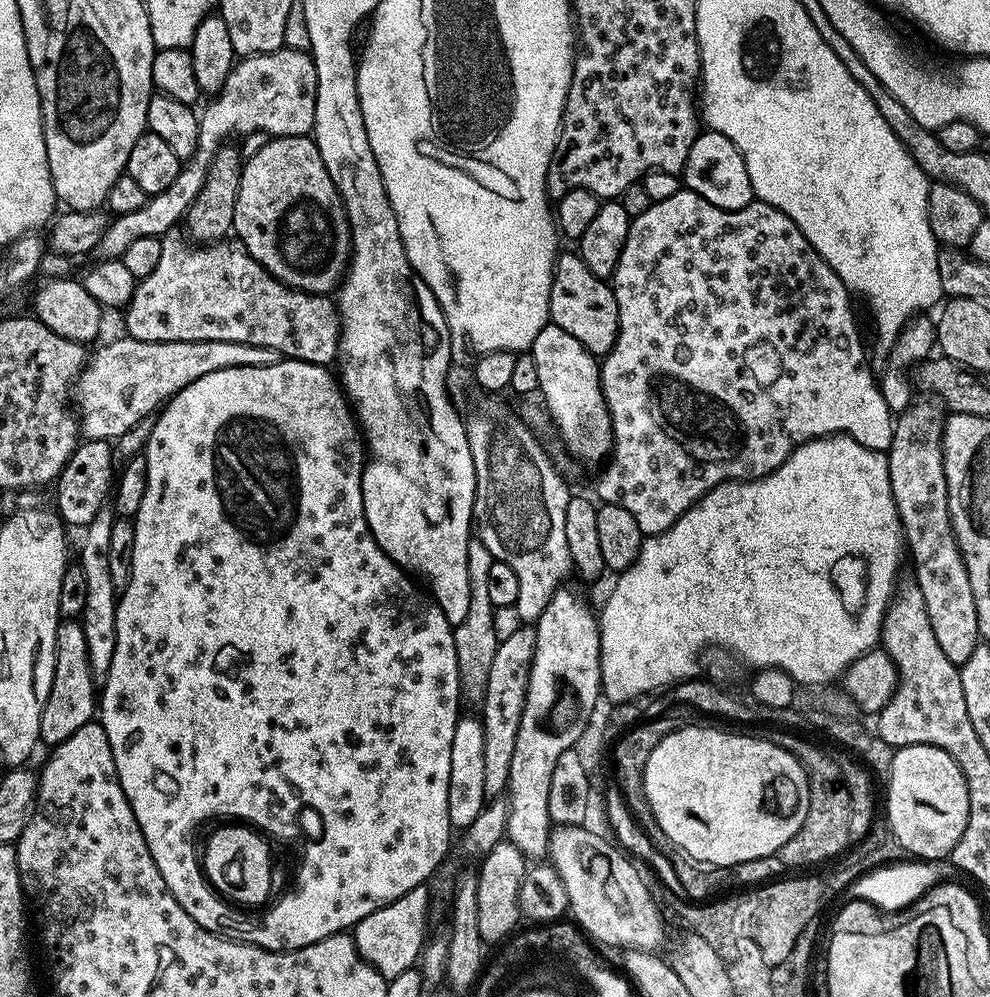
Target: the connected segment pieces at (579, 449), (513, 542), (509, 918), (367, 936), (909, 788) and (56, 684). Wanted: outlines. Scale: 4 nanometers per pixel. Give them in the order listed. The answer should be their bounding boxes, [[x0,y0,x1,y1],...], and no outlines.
[[530,322,612,465],[466,408,573,622],[475,838,526,945],[350,886,429,981],[886,744,970,862],[40,619,98,746]]

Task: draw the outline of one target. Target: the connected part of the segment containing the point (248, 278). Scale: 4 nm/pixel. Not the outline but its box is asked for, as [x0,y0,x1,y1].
[123,227,340,365]

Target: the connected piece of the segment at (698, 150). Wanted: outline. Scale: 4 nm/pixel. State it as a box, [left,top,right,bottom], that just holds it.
[680,129,755,209]

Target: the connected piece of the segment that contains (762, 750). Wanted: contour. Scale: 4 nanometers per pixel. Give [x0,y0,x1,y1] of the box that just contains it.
[644,727,810,868]

